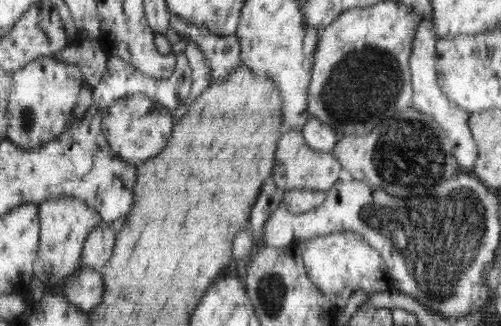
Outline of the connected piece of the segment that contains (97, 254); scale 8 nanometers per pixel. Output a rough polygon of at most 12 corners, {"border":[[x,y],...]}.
{"border":[[102,221],[85,238],[80,264],[100,271],[116,233]]}

